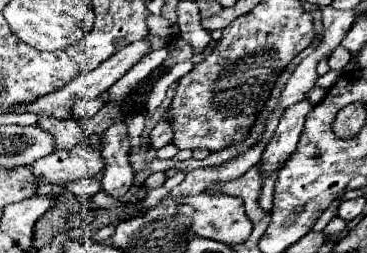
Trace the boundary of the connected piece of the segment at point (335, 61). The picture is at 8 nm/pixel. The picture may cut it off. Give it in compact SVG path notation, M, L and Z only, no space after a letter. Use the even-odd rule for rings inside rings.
M339 46L339 48L333 50L333 54L329 56L329 68L335 70L335 72L343 72L343 70L347 68L349 60L351 60L351 52L349 52L347 48Z

